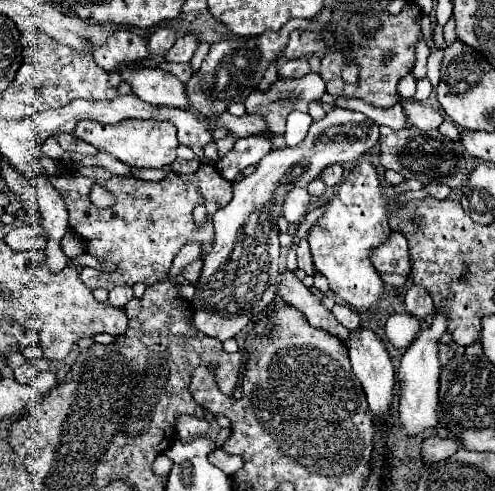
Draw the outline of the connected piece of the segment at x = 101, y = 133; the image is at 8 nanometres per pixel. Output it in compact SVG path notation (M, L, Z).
M125 119L115 125L103 125L97 121L81 121L75 127L75 137L81 141L97 147L99 151L105 151L125 165L131 167L155 167L163 169L171 165L177 159L177 131L171 123L161 123L161 121L141 121L141 119Z

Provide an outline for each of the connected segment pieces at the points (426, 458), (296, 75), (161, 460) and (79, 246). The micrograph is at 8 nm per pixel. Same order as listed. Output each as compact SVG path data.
M427 437L421 447L421 459L425 465L439 463L441 459L451 457L459 449L455 439L441 439L441 437Z
M297 59L297 61L285 61L279 67L279 79L301 79L303 75L307 75L309 63L305 59Z
M159 455L157 459L155 459L155 463L153 463L153 471L155 471L155 475L167 475L169 471L171 471L171 459L167 457L167 455Z
M69 231L69 233L65 235L65 239L61 241L61 247L63 247L63 251L65 251L65 255L67 255L69 259L85 253L85 243L83 243L81 237L79 237L77 233L73 233L73 231Z

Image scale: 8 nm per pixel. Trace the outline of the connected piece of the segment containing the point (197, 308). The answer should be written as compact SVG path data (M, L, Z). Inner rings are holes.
M333 109L329 117L315 121L309 127L307 137L295 147L279 147L265 155L259 163L255 173L243 177L239 183L233 183L233 199L229 205L221 207L213 215L215 225L215 239L211 253L203 259L203 271L199 277L199 285L195 287L193 305L193 325L219 341L227 341L235 337L255 315L259 315L273 299L277 291L277 275L279 275L279 227L277 221L283 215L283 201L285 195L293 187L307 187L313 179L321 175L321 171L333 163L349 163L359 159L379 141L379 125L373 123L369 117L357 111Z

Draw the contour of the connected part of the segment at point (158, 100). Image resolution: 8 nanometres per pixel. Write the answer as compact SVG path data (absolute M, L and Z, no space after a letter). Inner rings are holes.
M133 63L121 65L119 73L123 81L133 87L133 93L151 105L167 105L183 111L191 111L189 95L185 95L185 83L181 83L175 75L169 75L155 69L137 67Z

